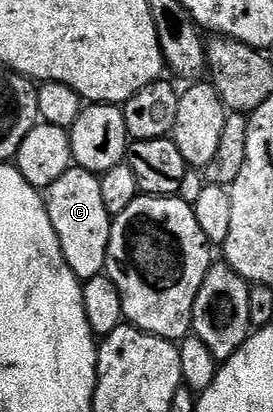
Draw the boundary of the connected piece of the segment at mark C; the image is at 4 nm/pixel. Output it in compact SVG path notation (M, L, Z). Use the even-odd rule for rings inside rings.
M73 166L66 170L66 174L62 174L62 178L58 178L58 182L46 189L46 203L54 234L58 234L62 254L72 273L82 282L101 275L108 262L110 230L114 217L106 210L106 202L102 199L100 176Z

